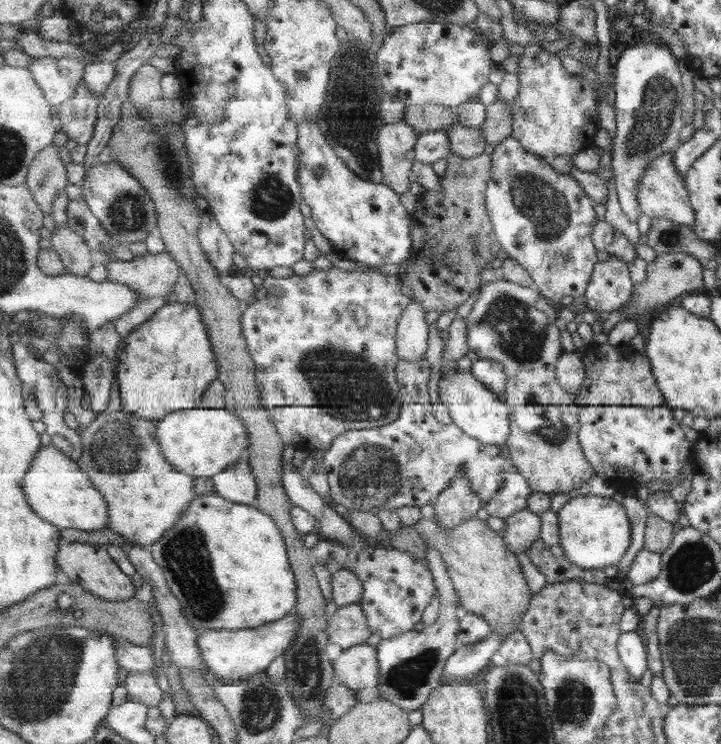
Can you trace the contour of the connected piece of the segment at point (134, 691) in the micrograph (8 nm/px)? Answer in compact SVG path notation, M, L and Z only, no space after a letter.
M128 671L123 674L123 685L126 687L128 700L151 707L159 707L165 696L151 671Z

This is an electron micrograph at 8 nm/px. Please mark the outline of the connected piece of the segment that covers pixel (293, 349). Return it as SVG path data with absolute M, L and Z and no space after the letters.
M341 268L314 269L307 275L291 275L287 278L267 278L266 286L279 287L282 291L280 297L268 294L264 299L259 299L249 304L242 316L242 327L245 332L251 356L256 364L256 379L260 388L262 406L275 420L278 430L289 442L294 442L299 449L309 452L321 450L329 451L339 435L355 429L381 428L394 423L402 414L401 388L398 383L398 324L406 308L413 299L407 298L401 290L402 281L398 276L383 274L377 269L363 271L345 271Z

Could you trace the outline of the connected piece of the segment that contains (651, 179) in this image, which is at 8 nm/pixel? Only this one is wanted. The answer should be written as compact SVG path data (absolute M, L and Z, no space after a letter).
M672 151L656 156L640 176L637 186L637 199L642 215L663 218L692 229L694 212L688 201L688 192L683 184L683 176L676 172L672 163Z

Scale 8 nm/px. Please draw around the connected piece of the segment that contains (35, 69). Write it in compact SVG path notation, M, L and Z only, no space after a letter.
M41 58L33 61L29 69L54 108L76 95L85 67L83 61L75 58Z

